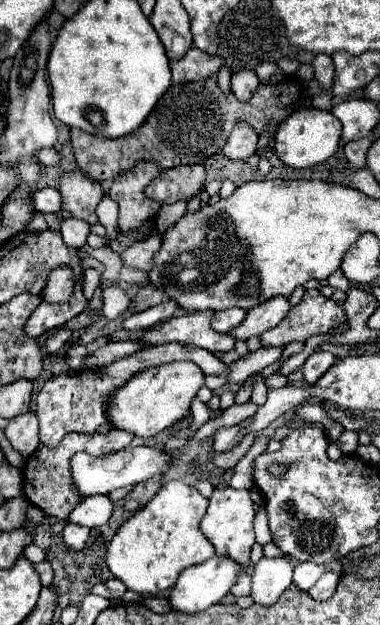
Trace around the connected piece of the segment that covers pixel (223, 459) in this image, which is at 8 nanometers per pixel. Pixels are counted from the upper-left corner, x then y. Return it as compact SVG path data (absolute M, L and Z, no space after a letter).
M246 434L246 438L242 438L242 442L238 442L238 448L234 448L232 452L222 452L222 454L212 454L212 464L220 466L220 468L234 468L238 464L238 460L250 450L252 442L254 442L256 434Z

